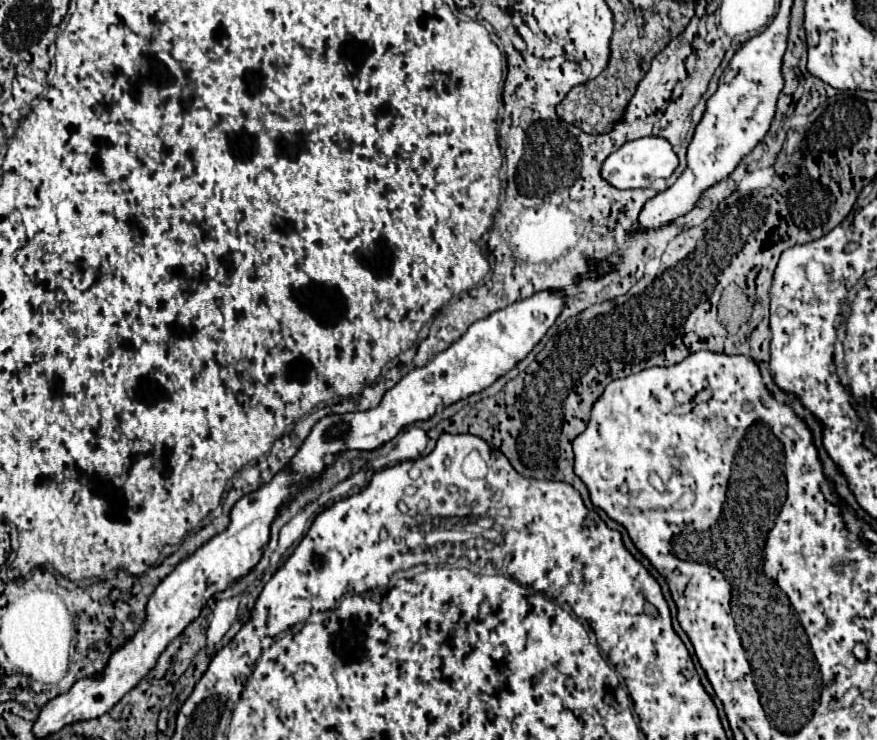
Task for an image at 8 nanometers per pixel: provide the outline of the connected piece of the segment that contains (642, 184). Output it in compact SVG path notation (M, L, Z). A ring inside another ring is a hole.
M638 138L634 142L626 142L622 148L612 152L604 164L602 164L602 178L620 190L636 190L636 188L650 188L654 180L658 178L670 178L670 174L676 170L678 158L672 150L672 146L664 138Z

